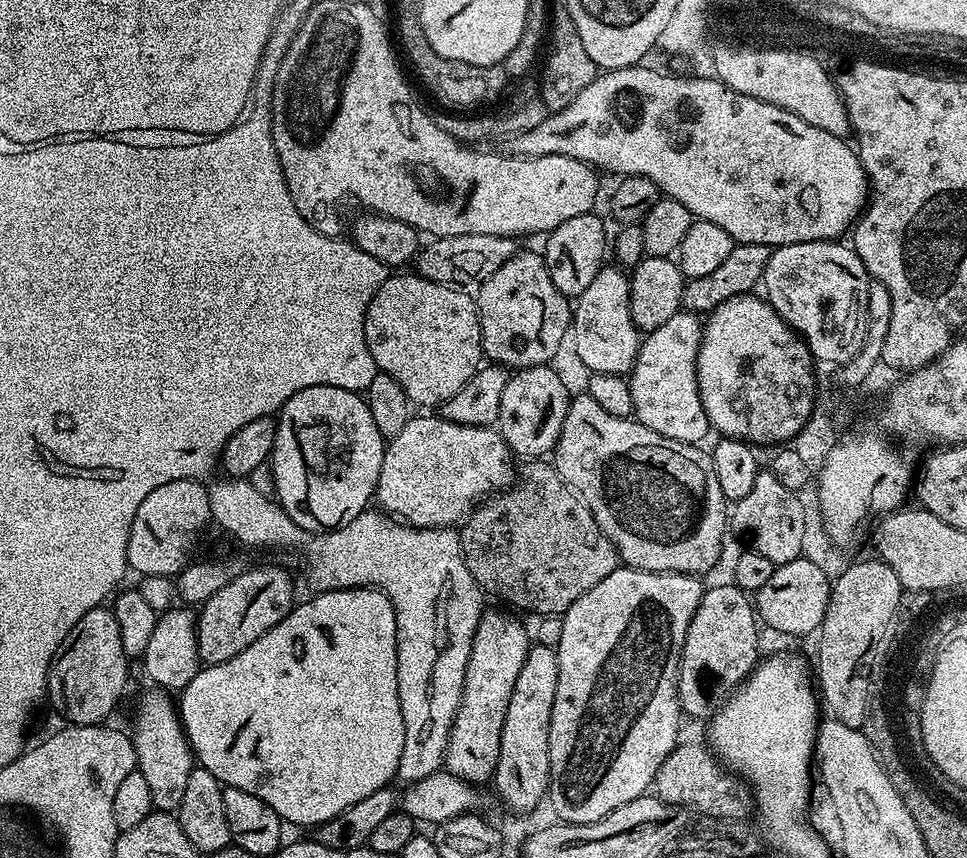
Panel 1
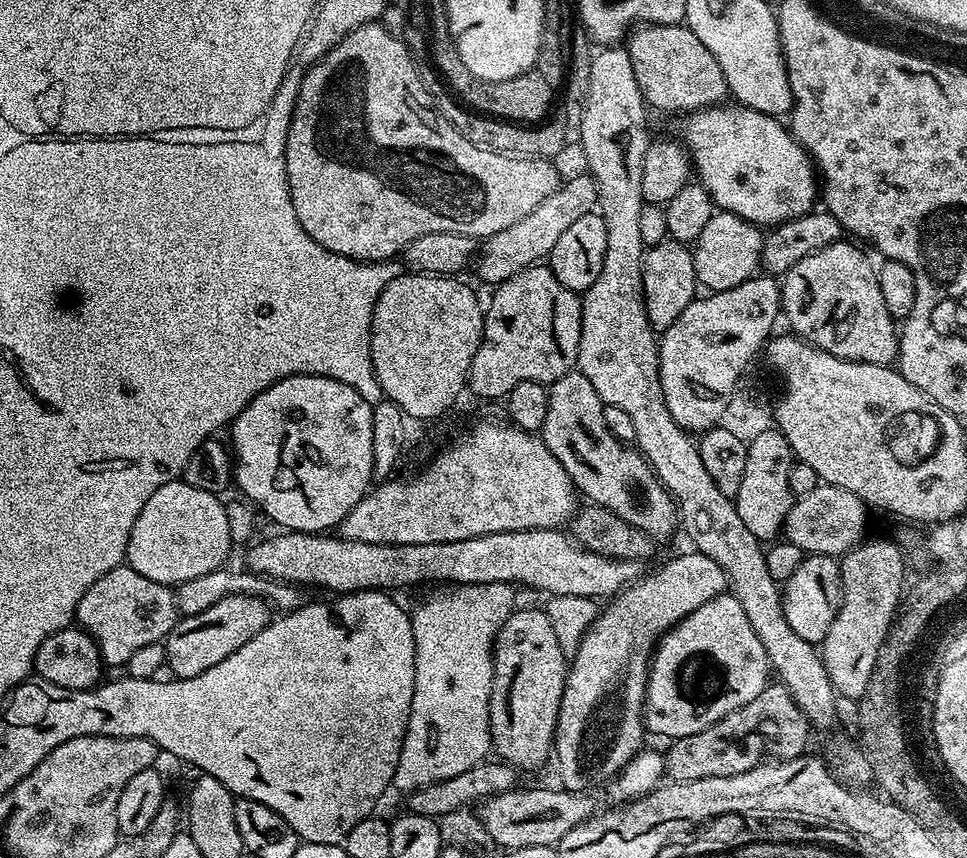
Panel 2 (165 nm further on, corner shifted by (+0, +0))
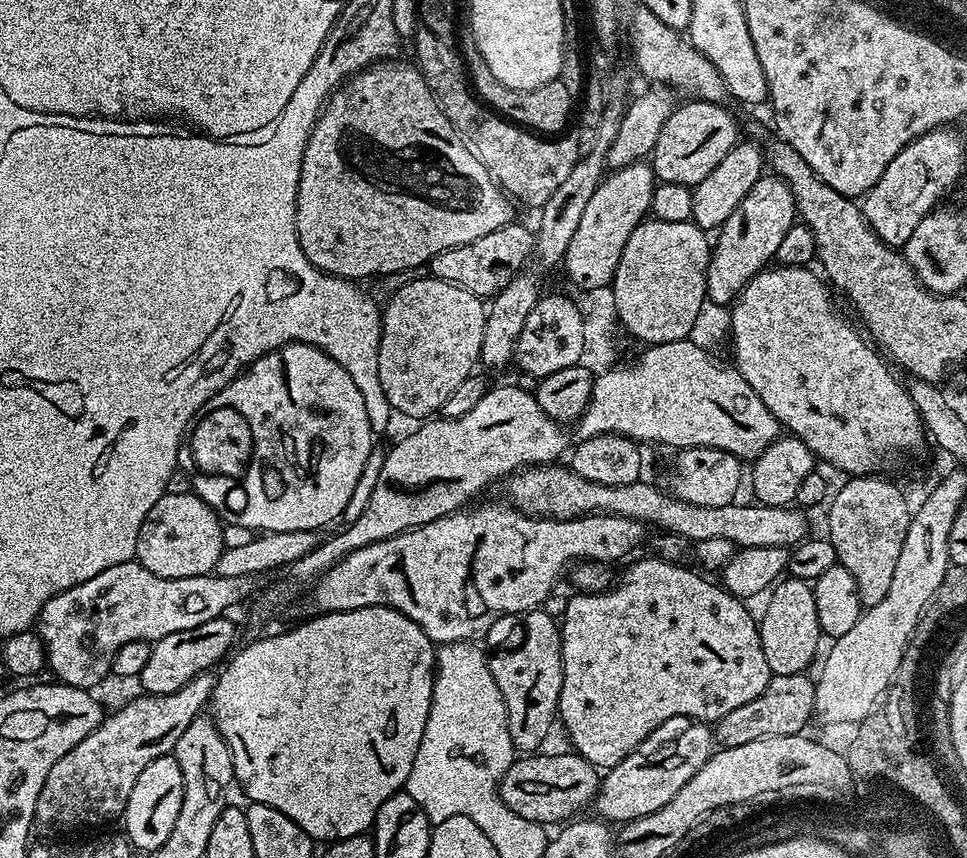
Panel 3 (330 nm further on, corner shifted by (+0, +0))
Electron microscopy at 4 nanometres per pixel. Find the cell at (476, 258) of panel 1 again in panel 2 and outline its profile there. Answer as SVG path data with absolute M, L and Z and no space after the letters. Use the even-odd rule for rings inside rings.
M591 174L584 176L572 176L563 181L560 189L550 198L538 202L526 218L518 218L514 226L506 226L506 230L498 230L493 236L487 237L479 245L478 255L474 260L474 269L485 280L489 286L501 284L502 281L510 279L514 274L518 274L524 268L530 268L541 263L543 258L551 257L554 246L558 243L558 238L578 218L586 214L597 211L598 190L596 189L596 179Z

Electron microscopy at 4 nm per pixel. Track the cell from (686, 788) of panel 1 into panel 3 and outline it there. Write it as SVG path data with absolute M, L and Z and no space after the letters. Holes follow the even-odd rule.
M804 672L773 675L768 681L767 690L758 694L758 698L738 706L738 710L730 710L730 714L715 721L715 743L729 748L742 746L742 742L754 742L758 738L794 736L803 733L809 727L815 703L816 686L811 675L808 677Z

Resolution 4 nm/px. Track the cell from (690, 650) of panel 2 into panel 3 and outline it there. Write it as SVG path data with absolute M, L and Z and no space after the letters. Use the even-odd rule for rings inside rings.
M651 558L652 560L640 560L632 564L624 572L624 577L619 577L618 582L606 592L580 592L576 597L572 596L566 606L565 614L560 624L560 638L562 650L562 690L560 691L560 707L558 720L568 731L568 740L577 756L586 758L597 769L607 770L613 768L622 758L626 758L650 735L662 722L670 718L688 716L692 720L701 722L715 722L721 720L730 710L738 710L746 702L758 698L768 688L770 673L763 654L762 642L760 641L760 629L757 617L748 613L748 608L743 599L731 596L719 583L711 584L699 571L691 572L684 568L683 563Z

